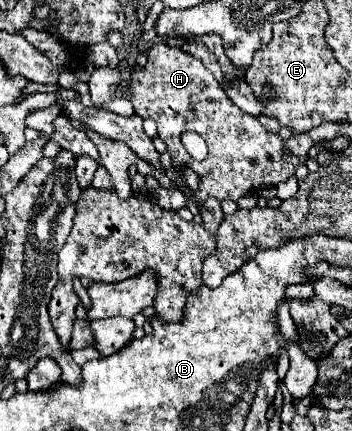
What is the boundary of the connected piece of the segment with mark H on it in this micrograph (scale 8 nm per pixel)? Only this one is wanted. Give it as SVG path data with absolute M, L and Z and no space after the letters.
M153 44L149 50L149 60L143 68L131 70L131 84L129 84L129 100L135 108L135 114L143 118L153 118L157 122L157 136L167 144L173 164L187 164L187 154L181 154L181 132L197 132L203 136L209 148L209 156L203 162L191 162L187 164L191 170L197 172L201 178L199 190L193 194L197 204L201 206L207 196L215 196L217 200L239 200L247 192L259 190L264 187L274 187L286 181L295 174L295 168L305 166L307 162L307 150L313 146L311 138L307 134L297 134L291 138L283 139L279 134L269 132L263 127L255 116L247 116L235 104L231 104L231 98L225 94L221 84L211 76L211 72L205 68L201 60L195 60L193 56L187 56L181 48L171 48L167 44Z

